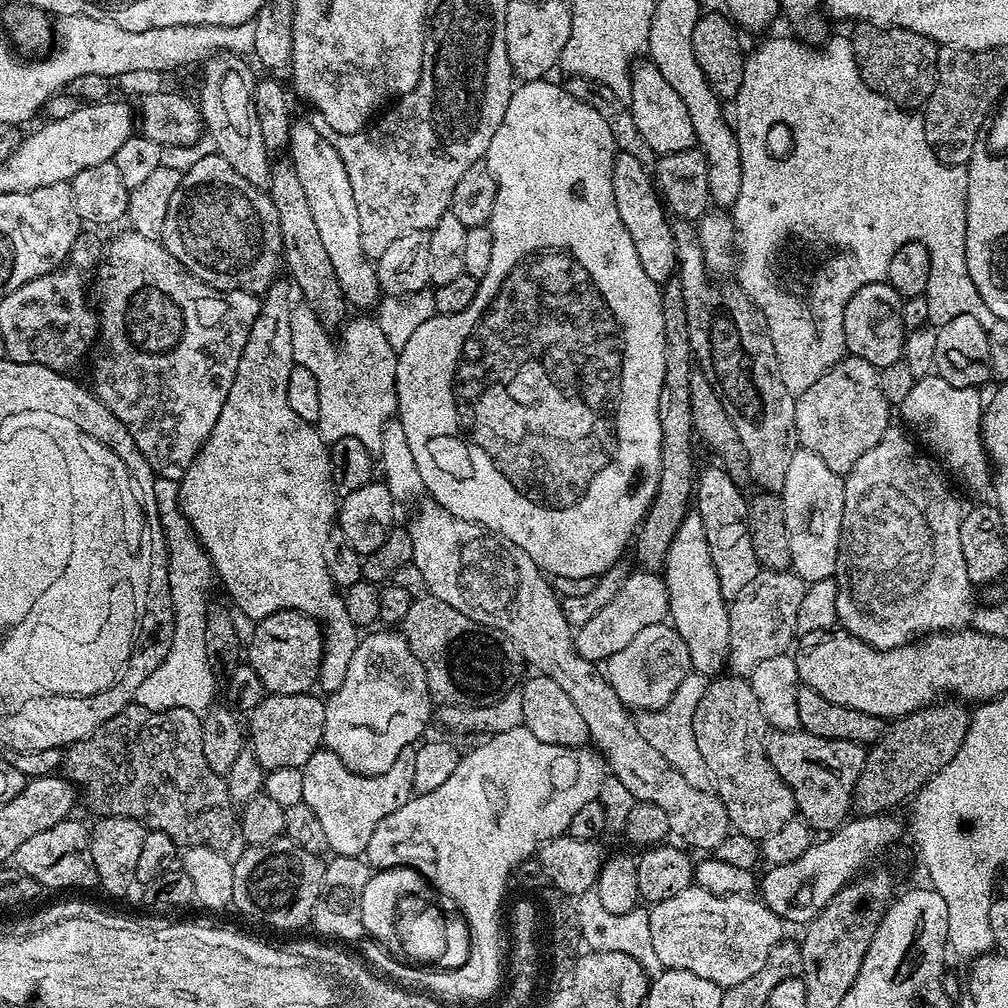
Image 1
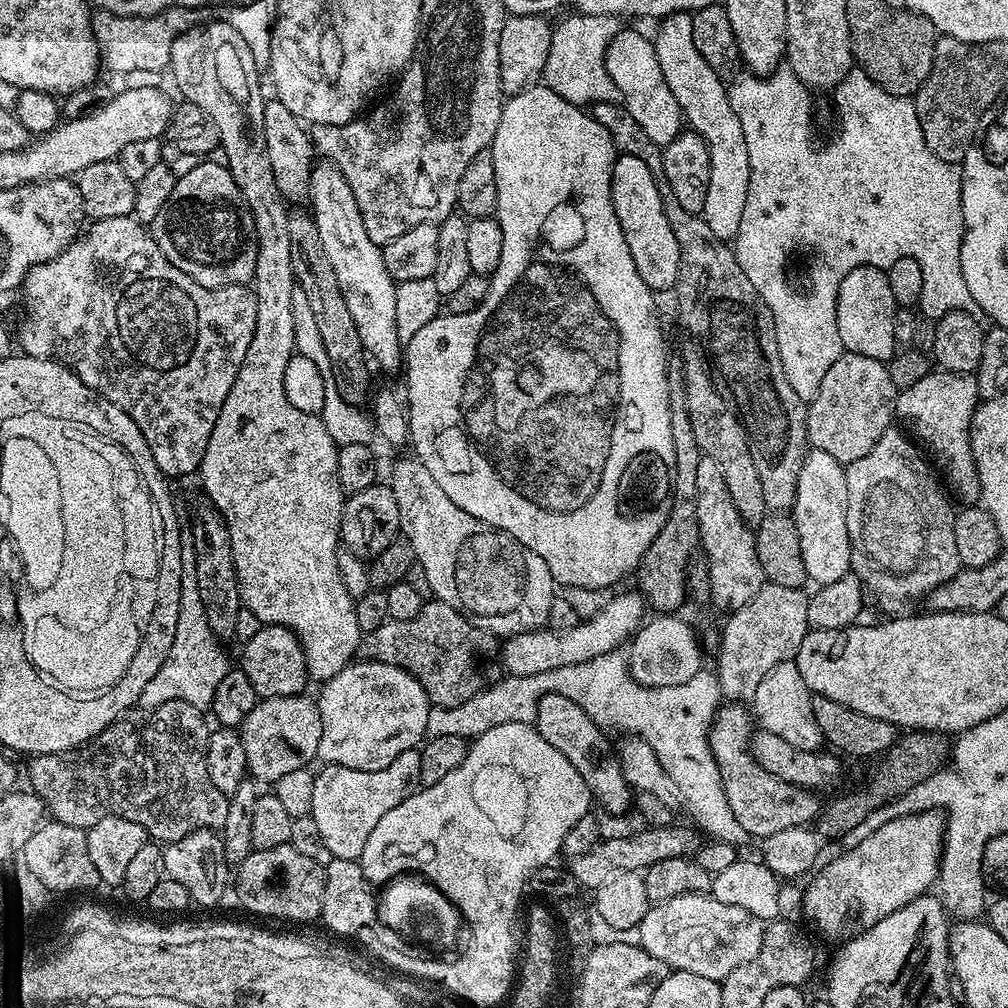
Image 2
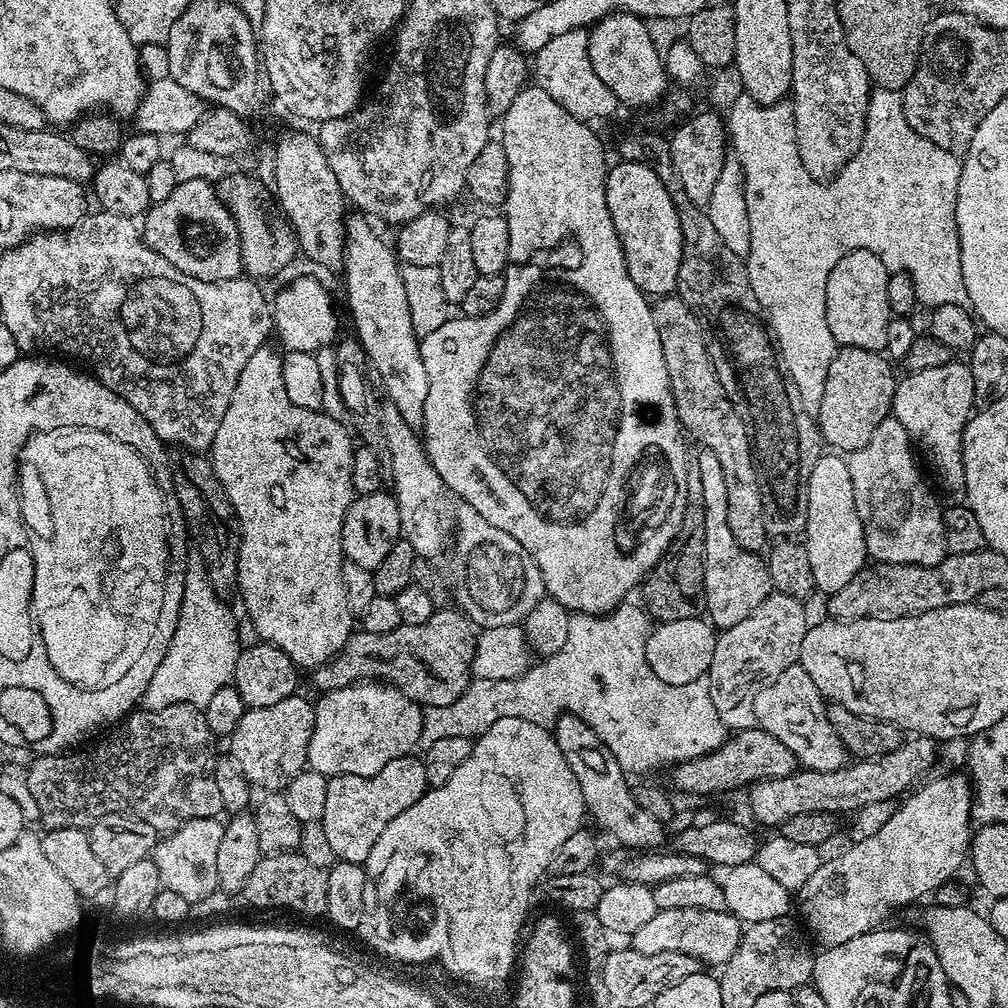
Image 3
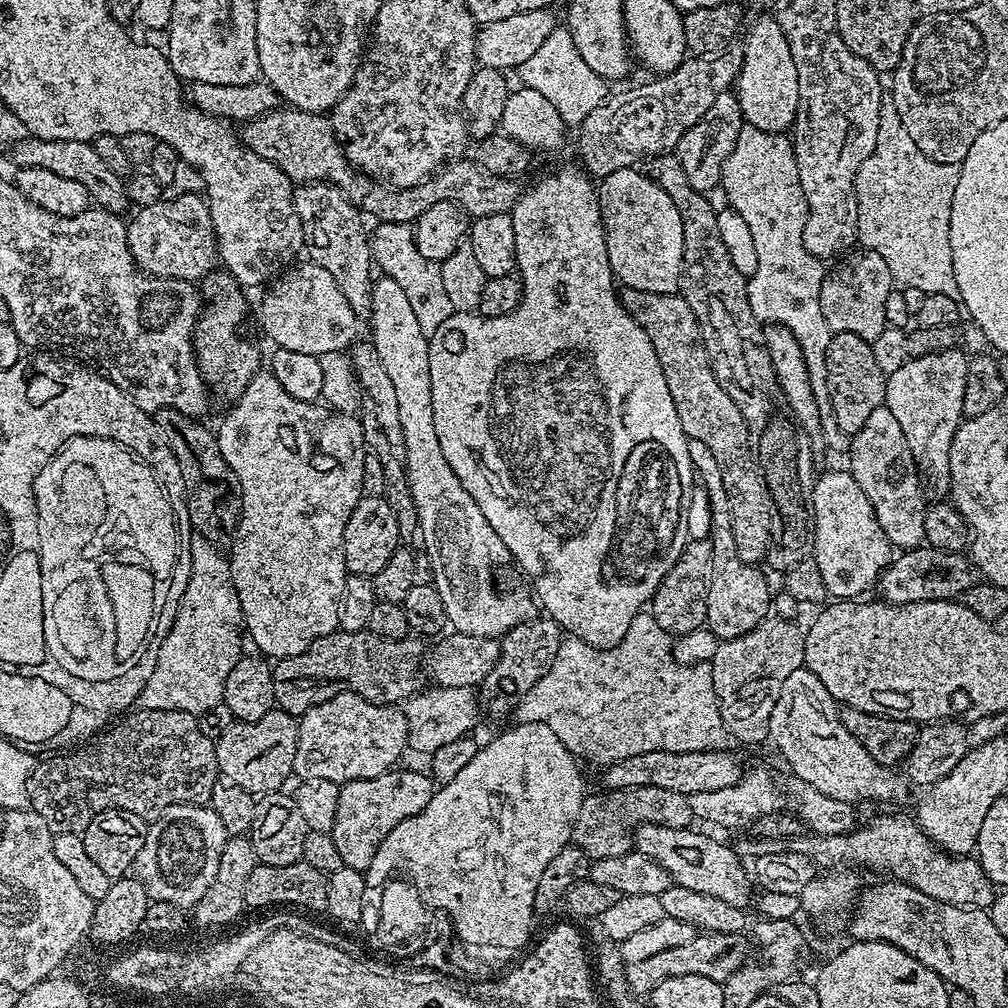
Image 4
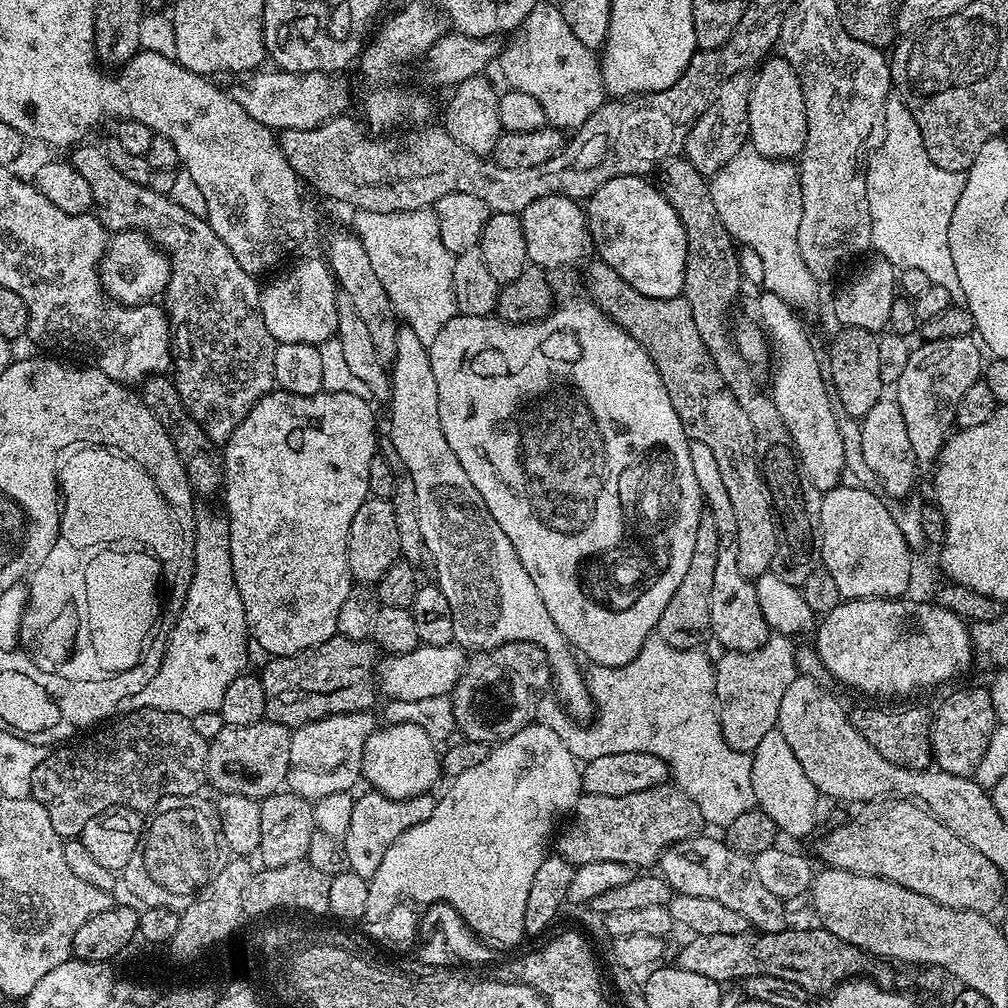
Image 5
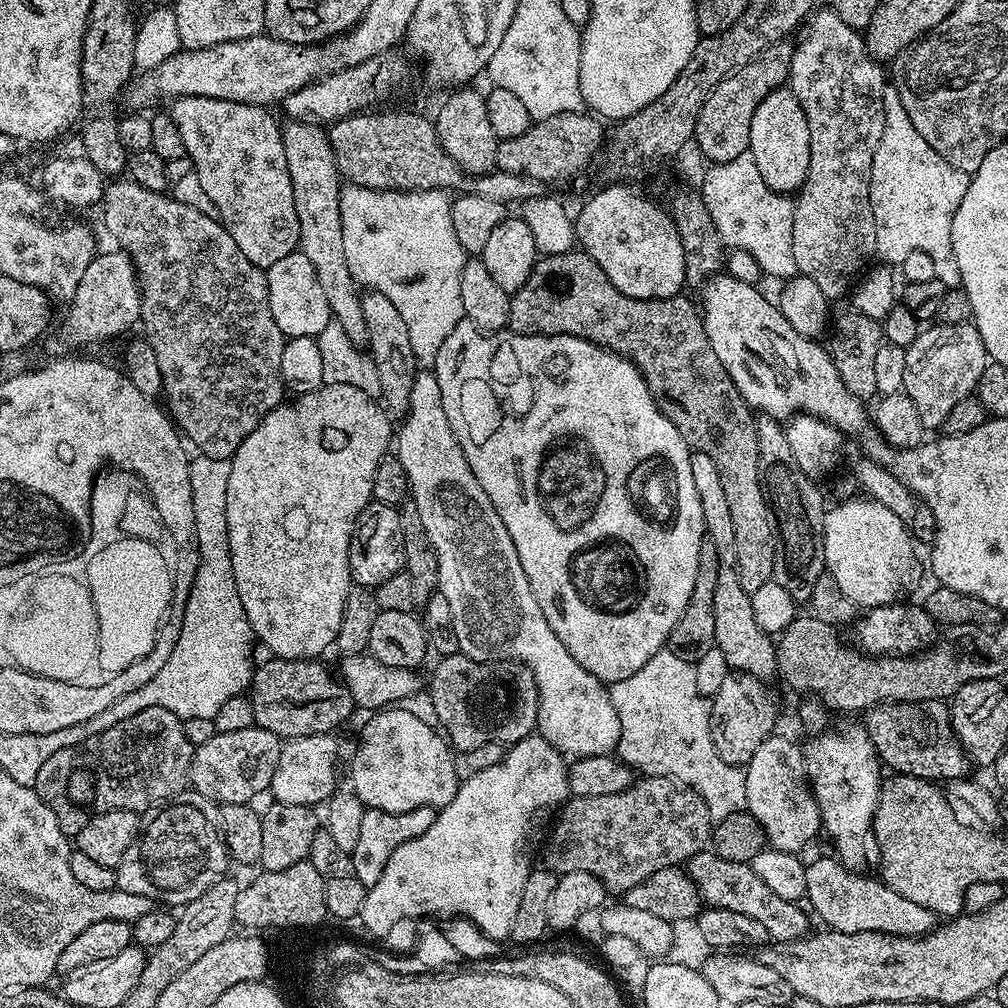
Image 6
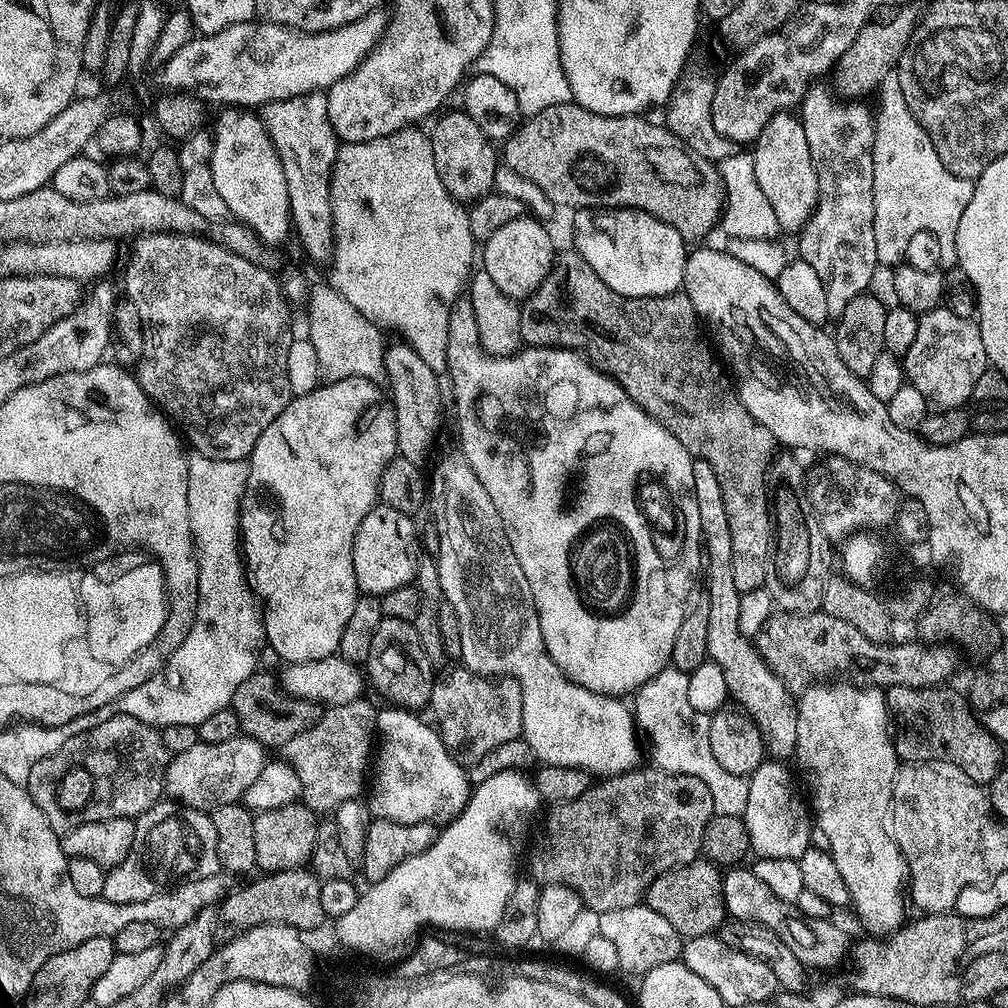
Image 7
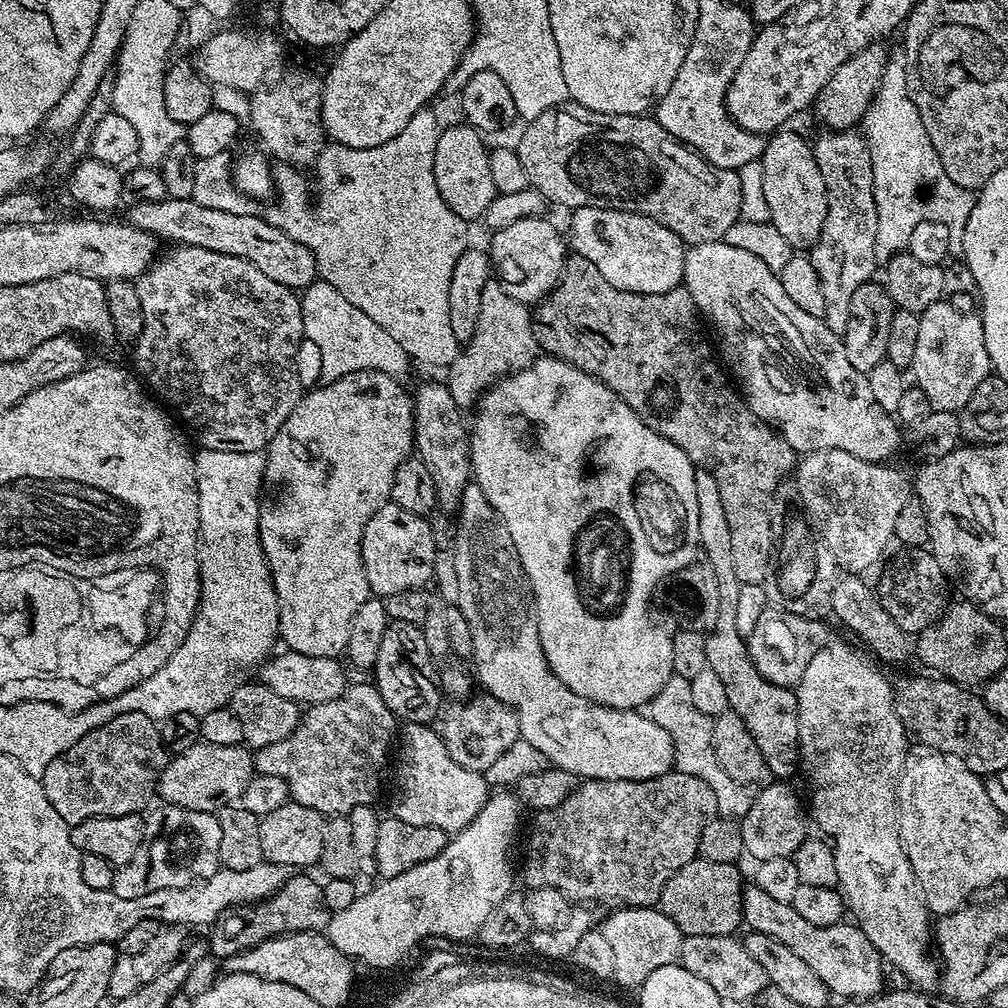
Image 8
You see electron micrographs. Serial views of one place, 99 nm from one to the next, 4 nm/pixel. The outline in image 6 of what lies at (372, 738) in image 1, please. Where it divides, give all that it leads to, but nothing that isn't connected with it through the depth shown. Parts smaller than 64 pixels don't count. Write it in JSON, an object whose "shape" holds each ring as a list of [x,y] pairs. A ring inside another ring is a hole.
{"shape":[[[323,732],[287,741],[280,750],[278,770],[274,770],[270,789],[271,799],[278,804],[294,806],[323,805],[338,788],[336,759],[340,756],[340,744],[336,738],[335,735]]]}

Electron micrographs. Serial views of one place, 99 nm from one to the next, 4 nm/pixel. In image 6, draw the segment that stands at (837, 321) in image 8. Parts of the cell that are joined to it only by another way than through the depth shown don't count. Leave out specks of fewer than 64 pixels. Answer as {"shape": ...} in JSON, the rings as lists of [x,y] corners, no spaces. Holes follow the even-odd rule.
{"shape":[[[827,6],[813,11],[799,36],[800,41],[795,41],[792,49],[792,65],[786,84],[798,98],[806,114],[806,126],[810,126],[810,170],[794,200],[796,209],[792,253],[797,273],[813,279],[828,301],[836,302],[844,295],[844,299],[849,295],[854,281],[865,271],[869,263],[867,260],[876,256],[870,170],[874,162],[874,150],[878,150],[878,142],[882,138],[882,126],[886,126],[885,65],[868,53],[865,37],[857,29],[846,26],[846,22],[842,22],[842,18],[838,18],[838,14]]]}

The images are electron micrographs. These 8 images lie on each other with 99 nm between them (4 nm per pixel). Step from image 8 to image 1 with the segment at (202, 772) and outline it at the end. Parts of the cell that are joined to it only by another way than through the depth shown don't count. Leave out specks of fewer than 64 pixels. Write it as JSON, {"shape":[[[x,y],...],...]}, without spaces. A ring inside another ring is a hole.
{"shape":[[[306,692],[302,694],[282,694],[281,696],[268,694],[265,695],[261,704],[250,713],[249,720],[252,721],[246,724],[246,740],[254,758],[258,758],[258,762],[265,770],[273,772],[282,766],[301,769],[315,752],[321,751],[324,743],[326,710],[324,709],[325,701],[319,700],[319,698],[321,699],[319,695]]]}

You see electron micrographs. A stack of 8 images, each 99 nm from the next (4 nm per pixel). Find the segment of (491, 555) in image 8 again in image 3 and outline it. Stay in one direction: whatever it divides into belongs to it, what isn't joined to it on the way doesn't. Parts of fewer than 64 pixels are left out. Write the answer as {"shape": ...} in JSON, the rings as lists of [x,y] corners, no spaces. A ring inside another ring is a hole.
{"shape":[[[352,215],[346,220],[342,272],[352,324],[356,327],[354,335],[368,356],[371,371],[376,371],[384,383],[383,395],[387,403],[398,406],[408,424],[420,426],[424,423],[428,379],[426,366],[422,363],[420,340],[410,322],[410,302],[406,302],[406,286],[400,277],[398,257],[389,245],[387,248],[376,237],[375,230],[371,228],[373,225],[363,215]]]}

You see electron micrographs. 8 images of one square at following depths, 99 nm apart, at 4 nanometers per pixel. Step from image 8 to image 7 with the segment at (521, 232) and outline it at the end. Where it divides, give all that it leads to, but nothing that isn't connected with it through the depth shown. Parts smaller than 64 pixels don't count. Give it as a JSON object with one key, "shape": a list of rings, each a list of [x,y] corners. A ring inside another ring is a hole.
{"shape":[[[522,214],[514,218],[514,222],[506,222],[499,230],[494,230],[488,240],[482,244],[482,271],[490,274],[494,286],[502,290],[511,300],[523,301],[525,296],[546,278],[554,259],[552,236],[547,232],[545,225],[531,215]]]}

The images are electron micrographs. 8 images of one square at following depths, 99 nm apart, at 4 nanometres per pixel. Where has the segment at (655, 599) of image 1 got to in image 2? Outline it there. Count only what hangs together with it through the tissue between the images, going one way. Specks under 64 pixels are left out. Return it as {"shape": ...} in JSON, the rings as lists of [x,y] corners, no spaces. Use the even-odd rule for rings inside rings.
{"shape":[[[633,590],[614,597],[609,604],[607,601],[595,615],[572,628],[566,628],[563,631],[523,632],[517,636],[507,637],[500,650],[499,661],[503,671],[509,676],[542,674],[546,670],[572,666],[578,662],[590,662],[590,658],[615,652],[621,646],[627,645],[645,623],[644,608],[646,609],[644,596],[639,591]]]}

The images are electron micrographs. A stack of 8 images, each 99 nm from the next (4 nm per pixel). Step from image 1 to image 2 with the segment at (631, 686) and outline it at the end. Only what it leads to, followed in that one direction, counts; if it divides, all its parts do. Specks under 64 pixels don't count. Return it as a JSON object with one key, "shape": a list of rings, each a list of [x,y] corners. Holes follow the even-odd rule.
{"shape":[[[656,614],[637,631],[630,641],[630,649],[627,653],[628,669],[632,671],[632,677],[640,684],[645,684],[648,688],[661,688],[662,686],[678,686],[682,682],[690,682],[694,674],[702,671],[700,664],[700,652],[702,653],[702,640],[696,632],[684,620],[679,620],[676,614]]]}

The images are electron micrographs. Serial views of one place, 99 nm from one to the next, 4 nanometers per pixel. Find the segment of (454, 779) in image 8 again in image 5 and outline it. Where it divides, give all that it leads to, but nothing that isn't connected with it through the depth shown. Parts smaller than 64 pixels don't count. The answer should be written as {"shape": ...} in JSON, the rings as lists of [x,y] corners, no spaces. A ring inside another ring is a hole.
{"shape":[[[389,724],[377,727],[366,738],[362,754],[363,783],[369,789],[381,792],[386,798],[405,800],[414,798],[423,792],[432,792],[435,784],[442,780],[440,771],[441,753],[436,752],[437,745],[421,727],[413,724]]]}

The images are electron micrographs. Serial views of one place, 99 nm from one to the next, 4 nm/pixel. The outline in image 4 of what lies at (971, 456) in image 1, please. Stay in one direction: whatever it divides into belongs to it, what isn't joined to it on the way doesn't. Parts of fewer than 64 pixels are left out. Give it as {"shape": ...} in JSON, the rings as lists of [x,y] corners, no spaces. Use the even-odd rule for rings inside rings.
{"shape":[[[946,350],[942,354],[926,354],[922,358],[909,359],[899,370],[894,370],[894,374],[886,377],[884,407],[890,410],[890,414],[894,414],[894,419],[898,421],[898,426],[902,426],[902,434],[906,434],[906,446],[910,446],[910,454],[914,454],[914,462],[924,485],[924,498],[929,502],[947,501],[952,494],[952,483],[950,482],[950,442],[954,442],[954,434],[960,429],[960,425],[965,419],[964,411],[962,410],[962,394],[966,394],[966,370],[968,369],[969,357],[967,355],[963,356],[962,353],[963,351],[960,350]]]}

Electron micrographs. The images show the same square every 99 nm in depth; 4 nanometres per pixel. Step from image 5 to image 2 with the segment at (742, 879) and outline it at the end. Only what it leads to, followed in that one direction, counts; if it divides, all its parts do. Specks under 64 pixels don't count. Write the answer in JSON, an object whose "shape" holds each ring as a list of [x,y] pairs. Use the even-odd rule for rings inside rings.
{"shape":[[[546,694],[538,702],[534,730],[542,738],[546,738],[546,742],[554,746],[560,756],[570,758],[570,766],[574,766],[574,770],[582,774],[582,782],[586,782],[586,786],[591,788],[597,805],[601,804],[606,811],[613,812],[616,816],[622,815],[628,807],[633,807],[633,789],[628,787],[620,761],[613,755],[613,745],[611,748],[604,737],[605,729],[594,723],[590,714],[586,714],[586,710],[578,706],[578,702],[570,702],[570,698],[562,694]]]}

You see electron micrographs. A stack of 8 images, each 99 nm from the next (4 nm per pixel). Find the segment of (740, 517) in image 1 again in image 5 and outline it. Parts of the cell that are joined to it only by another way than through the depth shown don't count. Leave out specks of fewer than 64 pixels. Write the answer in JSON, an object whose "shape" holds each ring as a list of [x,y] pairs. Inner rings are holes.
{"shape":[[[702,442],[689,443],[690,463],[694,466],[694,478],[698,478],[698,490],[707,515],[714,518],[718,526],[718,563],[714,570],[714,586],[710,590],[711,635],[729,652],[749,652],[758,650],[767,642],[770,629],[762,616],[755,594],[755,583],[748,580],[738,570],[738,525],[734,519],[734,505],[730,502],[722,473],[718,471],[714,454]]]}

